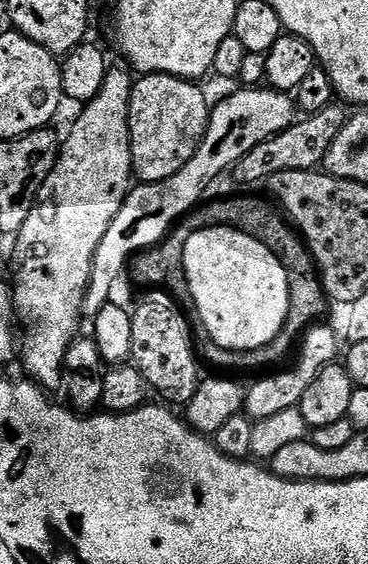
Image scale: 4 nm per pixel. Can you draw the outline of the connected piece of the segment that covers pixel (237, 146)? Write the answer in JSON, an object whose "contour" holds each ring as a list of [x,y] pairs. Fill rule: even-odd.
{"contour":[[[238,87],[235,93],[228,94],[219,105],[215,104],[210,111],[210,121],[206,124],[206,136],[185,167],[167,181],[135,184],[116,219],[112,219],[112,227],[108,227],[94,256],[94,270],[88,290],[89,312],[98,313],[108,304],[112,283],[116,283],[116,279],[127,272],[131,257],[165,241],[173,230],[170,228],[177,226],[203,200],[202,192],[225,169],[226,172],[233,170],[238,161],[244,159],[248,151],[252,151],[252,147],[289,129],[295,121],[295,98],[291,94],[281,93],[279,89]]]}

